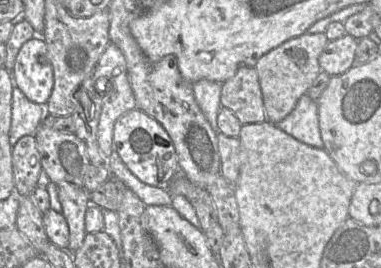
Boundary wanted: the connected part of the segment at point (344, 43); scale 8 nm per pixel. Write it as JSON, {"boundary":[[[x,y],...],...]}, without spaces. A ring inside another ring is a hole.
{"boundary":[[[349,34],[329,41],[319,57],[319,65],[323,72],[330,76],[338,76],[354,66],[358,40]]]}

